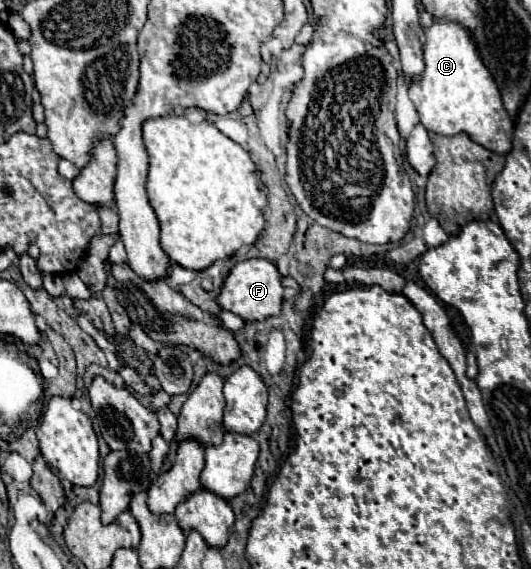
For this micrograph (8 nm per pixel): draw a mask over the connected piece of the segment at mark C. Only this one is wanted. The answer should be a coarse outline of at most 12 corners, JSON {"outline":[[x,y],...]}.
{"outline":[[423,27],[409,87],[425,129],[511,151],[513,119],[471,31]]}

